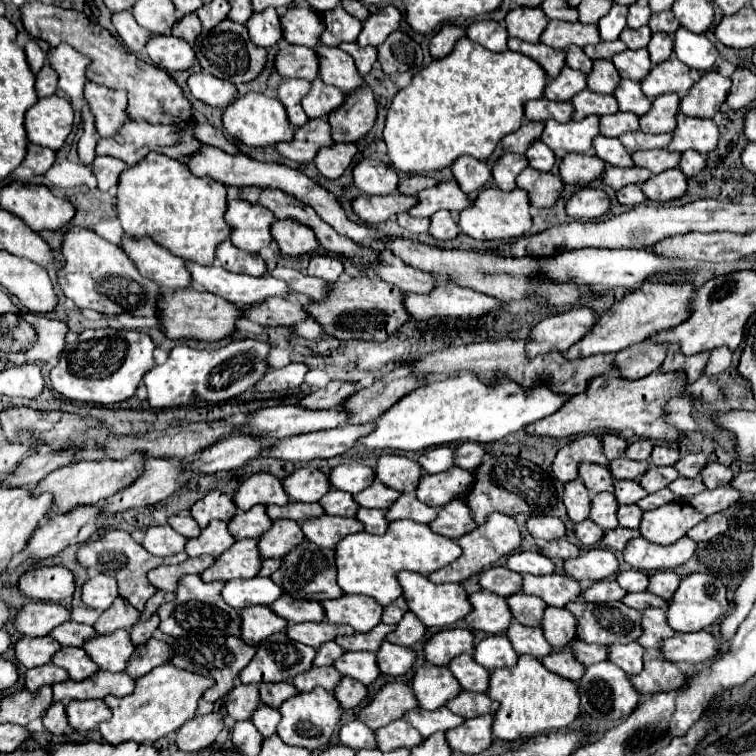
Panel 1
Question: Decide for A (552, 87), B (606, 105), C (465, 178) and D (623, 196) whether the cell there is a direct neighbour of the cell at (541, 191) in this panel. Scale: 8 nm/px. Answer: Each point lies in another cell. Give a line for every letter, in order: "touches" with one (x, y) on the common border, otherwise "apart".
A: apart
B: apart
C: apart
D: apart

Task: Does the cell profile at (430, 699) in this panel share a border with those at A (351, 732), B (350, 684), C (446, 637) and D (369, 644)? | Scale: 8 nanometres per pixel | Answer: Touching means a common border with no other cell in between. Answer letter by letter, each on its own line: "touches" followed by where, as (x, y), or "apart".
A: apart
B: apart
C: touches (435, 664)
D: apart

